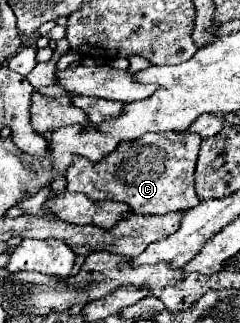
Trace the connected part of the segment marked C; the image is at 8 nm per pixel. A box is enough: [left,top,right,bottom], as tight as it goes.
[66,133,202,215]

